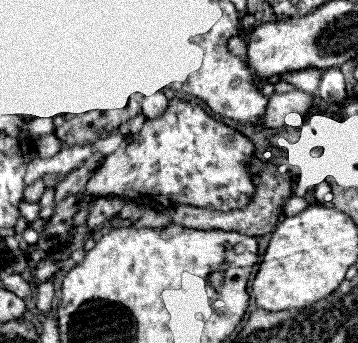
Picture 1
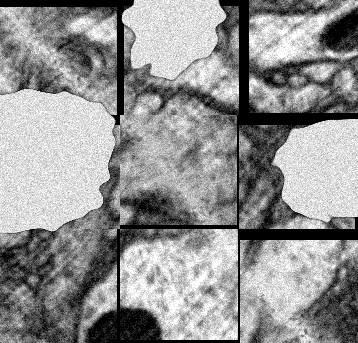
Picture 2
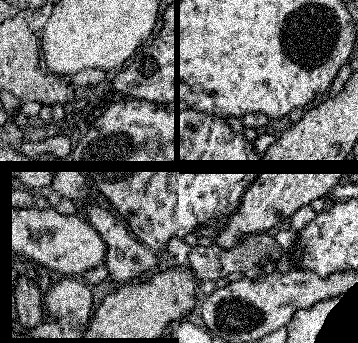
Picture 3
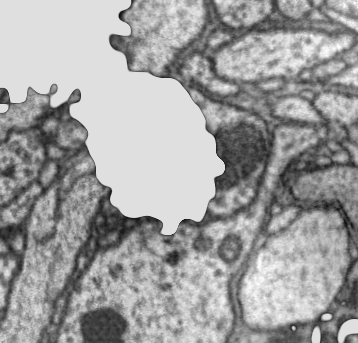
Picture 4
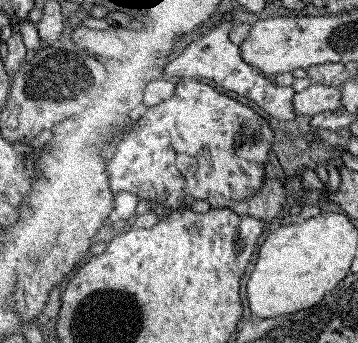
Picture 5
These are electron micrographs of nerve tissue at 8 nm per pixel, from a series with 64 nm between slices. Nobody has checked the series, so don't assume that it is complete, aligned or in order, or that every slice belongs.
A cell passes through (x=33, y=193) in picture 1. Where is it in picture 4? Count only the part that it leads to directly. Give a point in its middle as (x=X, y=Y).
(x=49, y=174)

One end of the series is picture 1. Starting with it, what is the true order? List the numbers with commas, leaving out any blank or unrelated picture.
1, 2, 5, 3, 4

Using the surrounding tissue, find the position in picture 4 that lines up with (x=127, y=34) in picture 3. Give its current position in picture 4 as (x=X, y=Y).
(x=265, y=274)

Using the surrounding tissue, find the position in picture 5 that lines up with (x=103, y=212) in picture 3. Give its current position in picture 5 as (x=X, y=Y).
(x=245, y=88)

